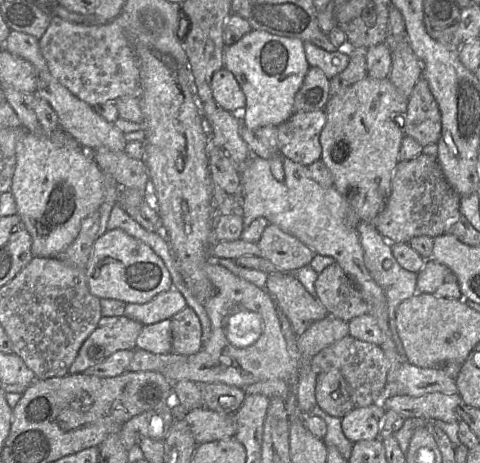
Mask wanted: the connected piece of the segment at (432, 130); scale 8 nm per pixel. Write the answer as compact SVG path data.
M420 77L414 85L403 121L405 135L426 147L438 143L441 135L441 114L428 82Z

